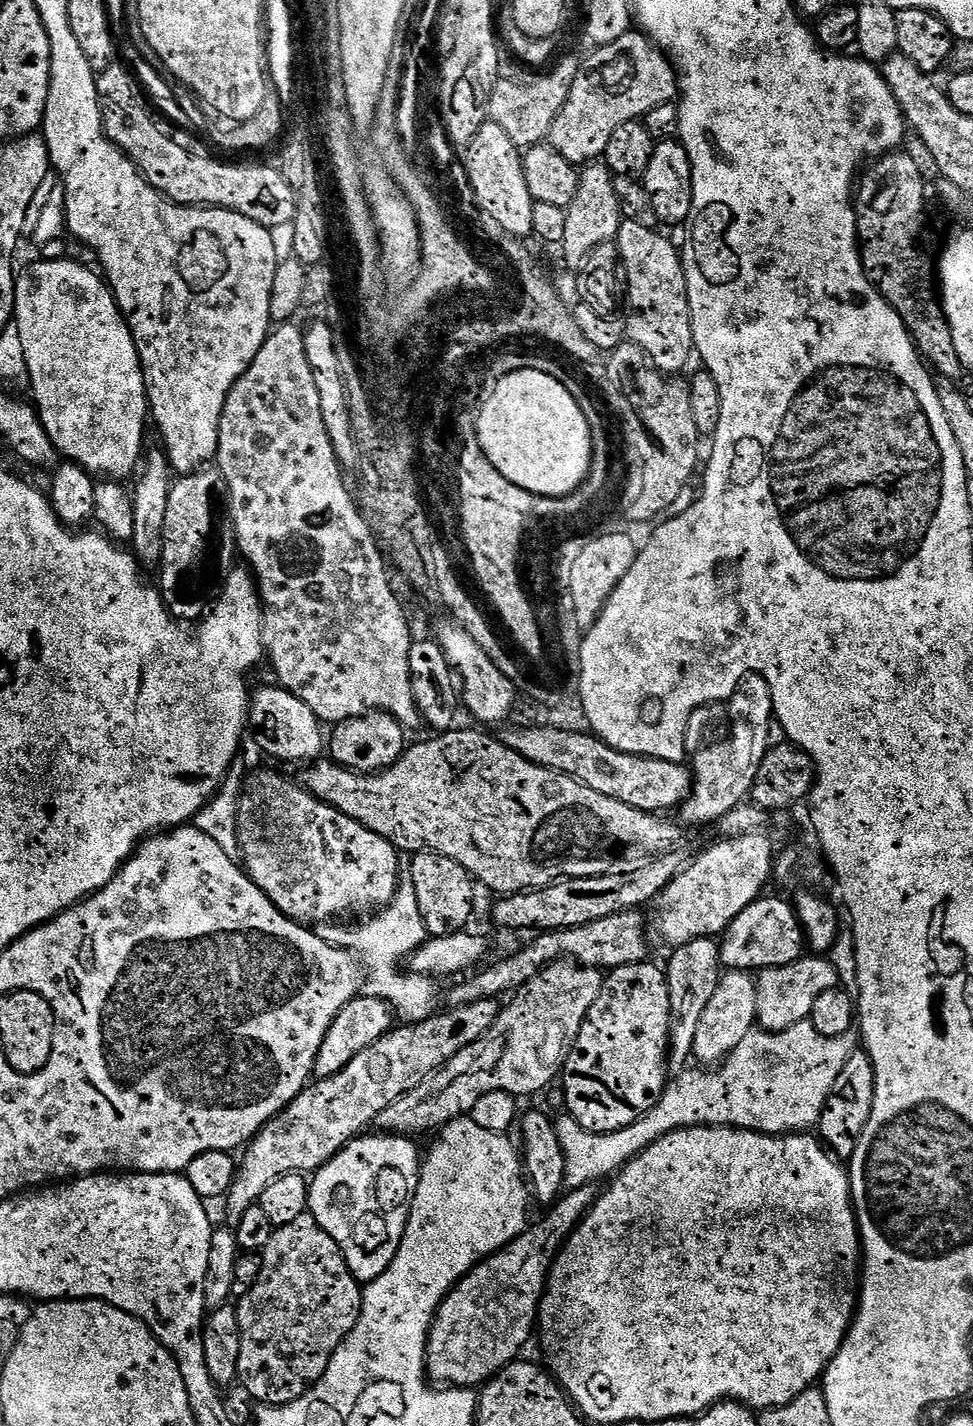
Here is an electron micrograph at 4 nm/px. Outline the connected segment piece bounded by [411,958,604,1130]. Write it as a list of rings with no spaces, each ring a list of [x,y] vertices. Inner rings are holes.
[[[561,958],[552,961],[538,975],[515,989],[509,997],[510,1002],[497,1011],[496,1020],[487,1031],[463,1047],[442,1067],[426,1074],[422,1082],[412,1088],[411,1092],[420,1092],[420,1112],[424,1112],[424,1120],[436,1120],[438,1130],[450,1121],[471,1113],[475,1102],[483,1094],[502,1092],[523,1098],[548,1087],[555,1077],[557,1079],[563,1073],[564,1060],[571,1051],[590,1006],[598,998],[603,977],[599,969]]]

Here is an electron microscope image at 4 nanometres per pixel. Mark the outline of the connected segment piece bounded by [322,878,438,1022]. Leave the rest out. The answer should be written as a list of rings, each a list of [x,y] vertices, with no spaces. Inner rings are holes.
[[[402,878],[387,908],[381,909],[373,917],[360,923],[354,922],[351,923],[354,925],[347,927],[344,922],[327,921],[323,925],[322,935],[328,944],[358,956],[363,972],[361,983],[363,995],[376,996],[377,999],[384,1001],[399,1019],[401,1016],[401,1021],[404,1022],[425,1020],[427,1016],[433,1015],[438,1008],[436,988],[432,985],[435,983],[427,975],[407,974],[408,976],[403,976],[398,968],[403,958],[405,957],[405,961],[412,955],[424,944],[428,936],[422,922],[421,912],[418,910],[412,882]]]

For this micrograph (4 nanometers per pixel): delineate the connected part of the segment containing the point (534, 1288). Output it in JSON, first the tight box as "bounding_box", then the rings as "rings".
{"bounding_box":[426,1186,594,1389],"rings":[[[585,1186],[565,1191],[545,1211],[548,1213],[537,1224],[535,1221],[525,1228],[521,1236],[515,1236],[506,1247],[481,1260],[471,1272],[467,1272],[457,1284],[452,1285],[451,1292],[440,1303],[436,1315],[432,1317],[432,1326],[428,1329],[426,1372],[437,1385],[479,1389],[521,1355],[520,1347],[527,1342],[531,1332],[533,1335],[534,1325],[538,1320],[540,1301],[550,1275],[550,1265],[564,1247],[569,1235],[576,1231],[580,1221],[588,1215],[588,1210],[594,1203],[592,1190]]]}

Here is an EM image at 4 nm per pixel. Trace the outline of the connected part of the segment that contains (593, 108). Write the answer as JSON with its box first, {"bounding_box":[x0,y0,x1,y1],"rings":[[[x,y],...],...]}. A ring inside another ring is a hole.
{"bounding_box":[546,30,678,166],"rings":[[[629,30],[622,38],[591,50],[593,52],[585,60],[579,61],[569,96],[553,118],[546,137],[552,149],[575,166],[599,161],[606,150],[606,142],[610,142],[610,134],[614,134],[618,126],[640,120],[654,107],[675,101],[678,96],[672,61],[643,31]]]}

